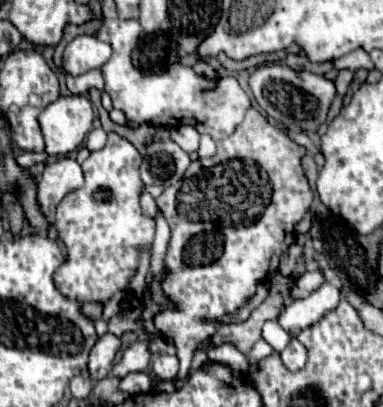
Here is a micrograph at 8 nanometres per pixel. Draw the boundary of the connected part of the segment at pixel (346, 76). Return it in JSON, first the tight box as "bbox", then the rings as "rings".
{"bbox":[334,70,352,96],"rings":[[[340,70],[340,72],[338,72],[338,78],[334,80],[336,92],[338,92],[340,96],[344,96],[346,90],[348,90],[348,86],[350,86],[350,82],[352,82],[352,72],[350,72],[350,70]]]}

